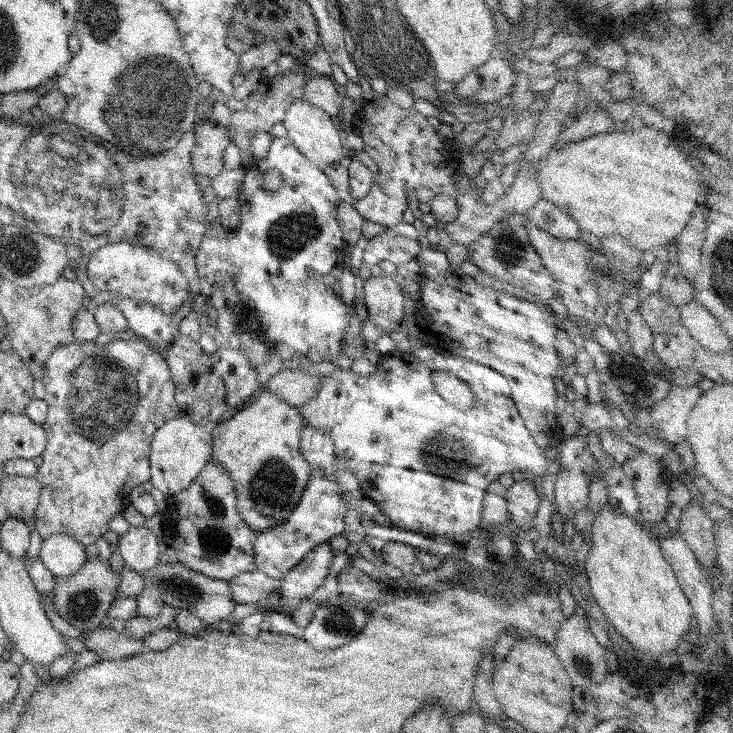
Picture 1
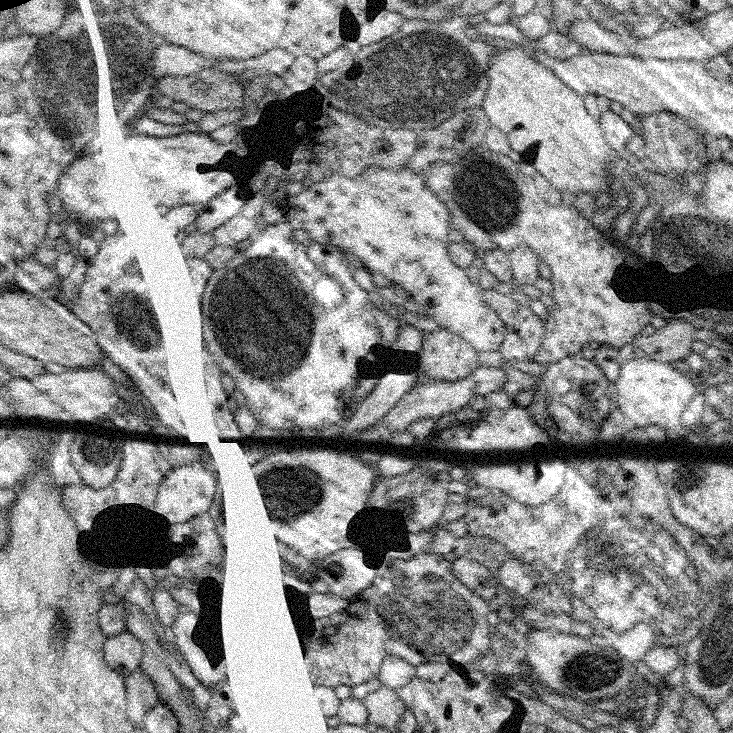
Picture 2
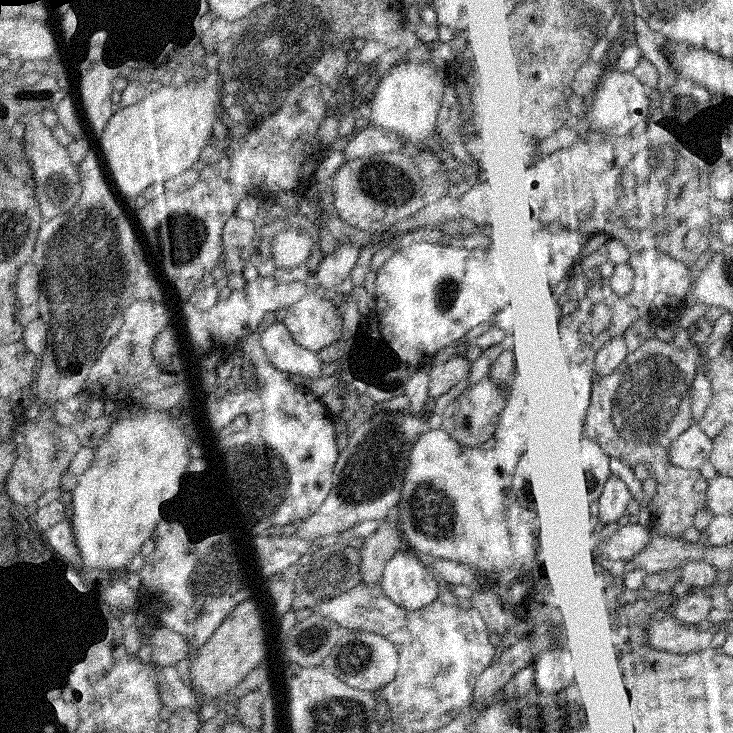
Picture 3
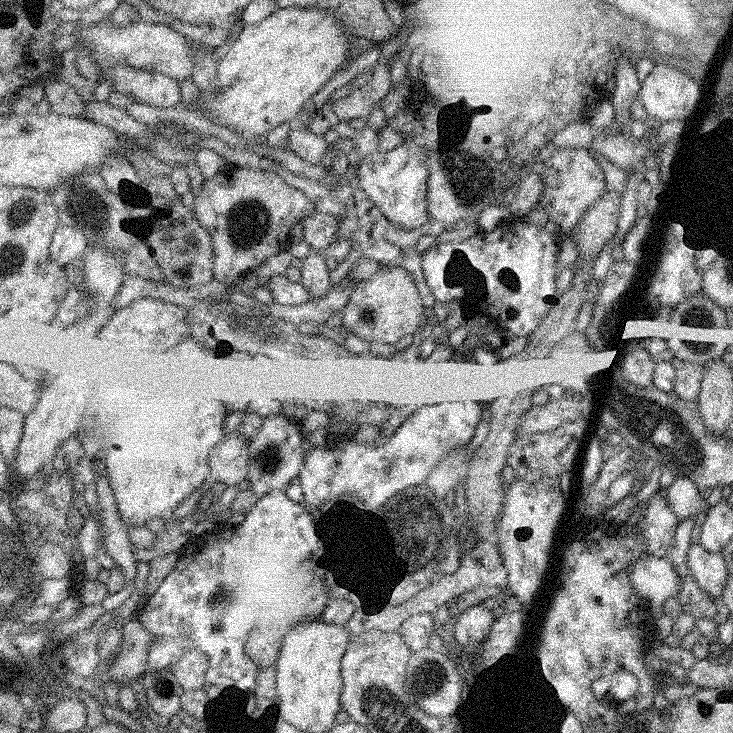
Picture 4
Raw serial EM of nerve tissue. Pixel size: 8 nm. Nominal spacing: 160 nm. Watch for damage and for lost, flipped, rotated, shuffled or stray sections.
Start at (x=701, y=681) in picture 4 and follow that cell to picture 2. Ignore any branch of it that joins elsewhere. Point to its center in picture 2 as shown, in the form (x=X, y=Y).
(x=140, y=697)

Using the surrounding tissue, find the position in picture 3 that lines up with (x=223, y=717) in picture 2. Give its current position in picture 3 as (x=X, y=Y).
(x=691, y=559)

